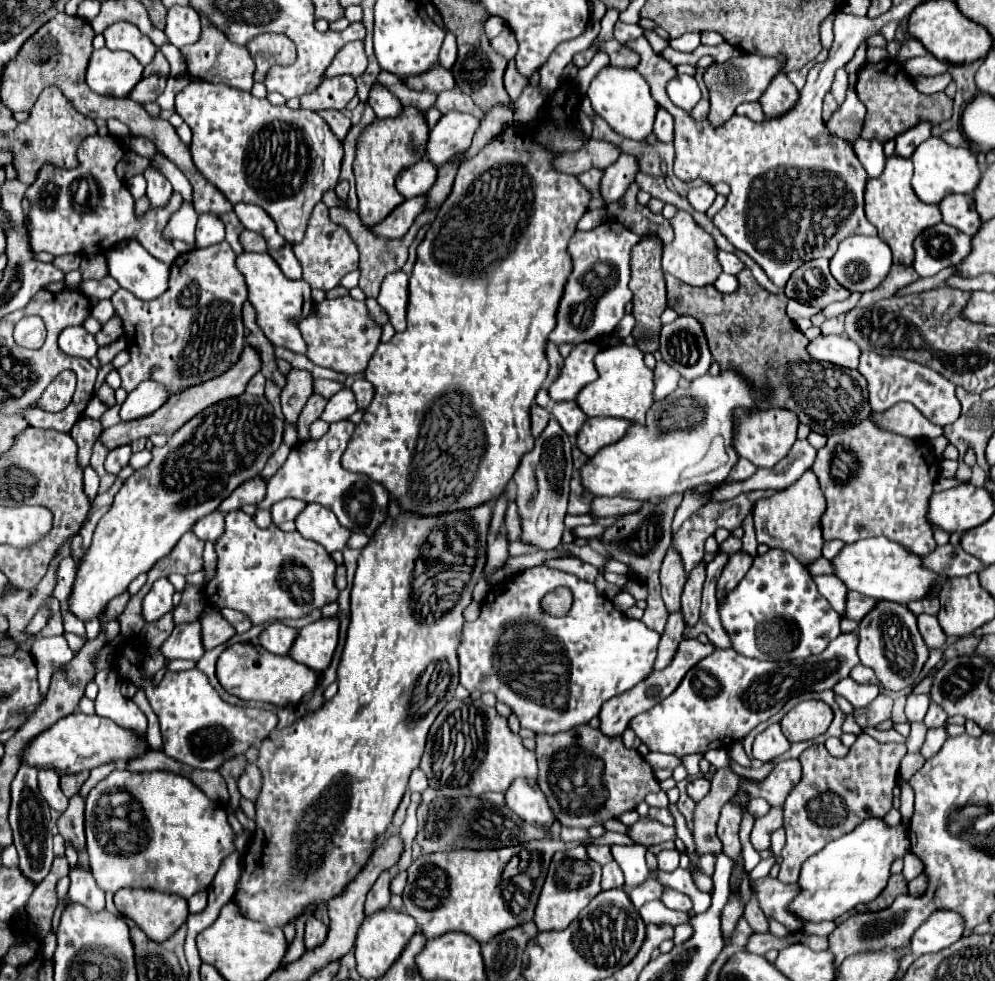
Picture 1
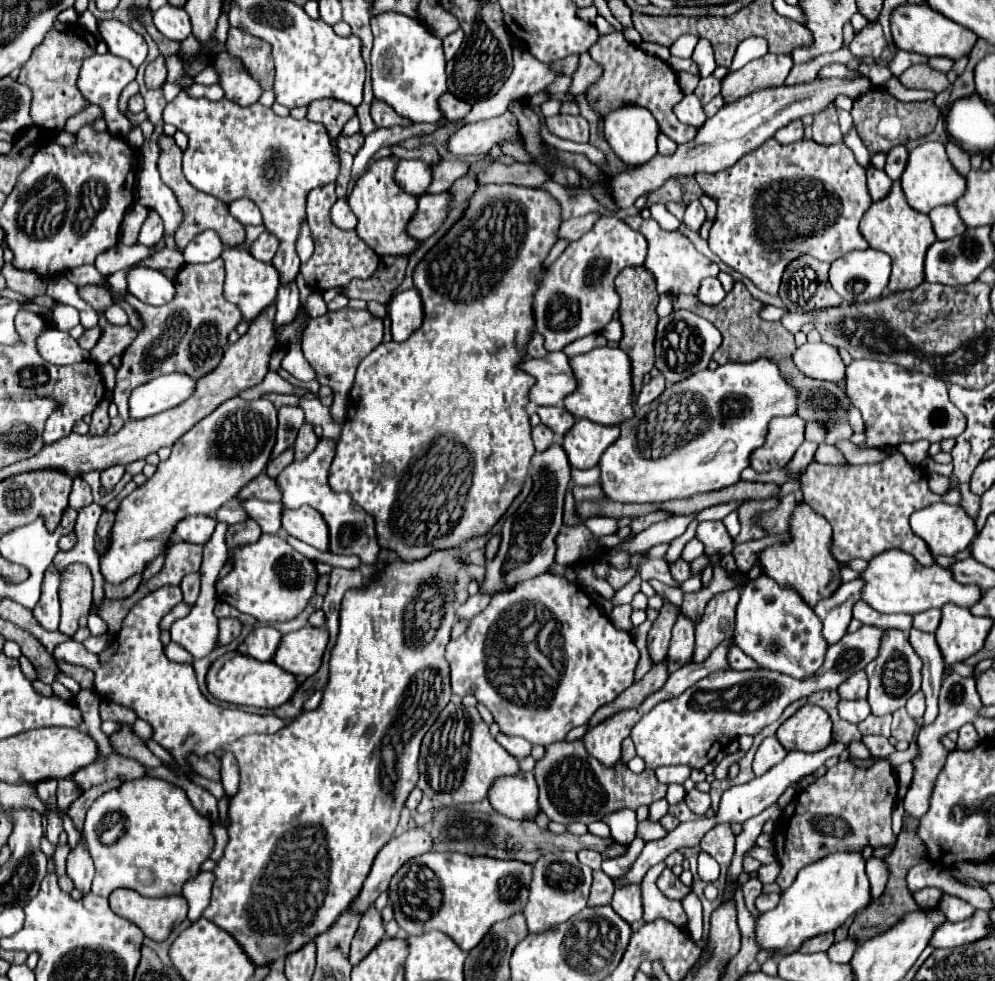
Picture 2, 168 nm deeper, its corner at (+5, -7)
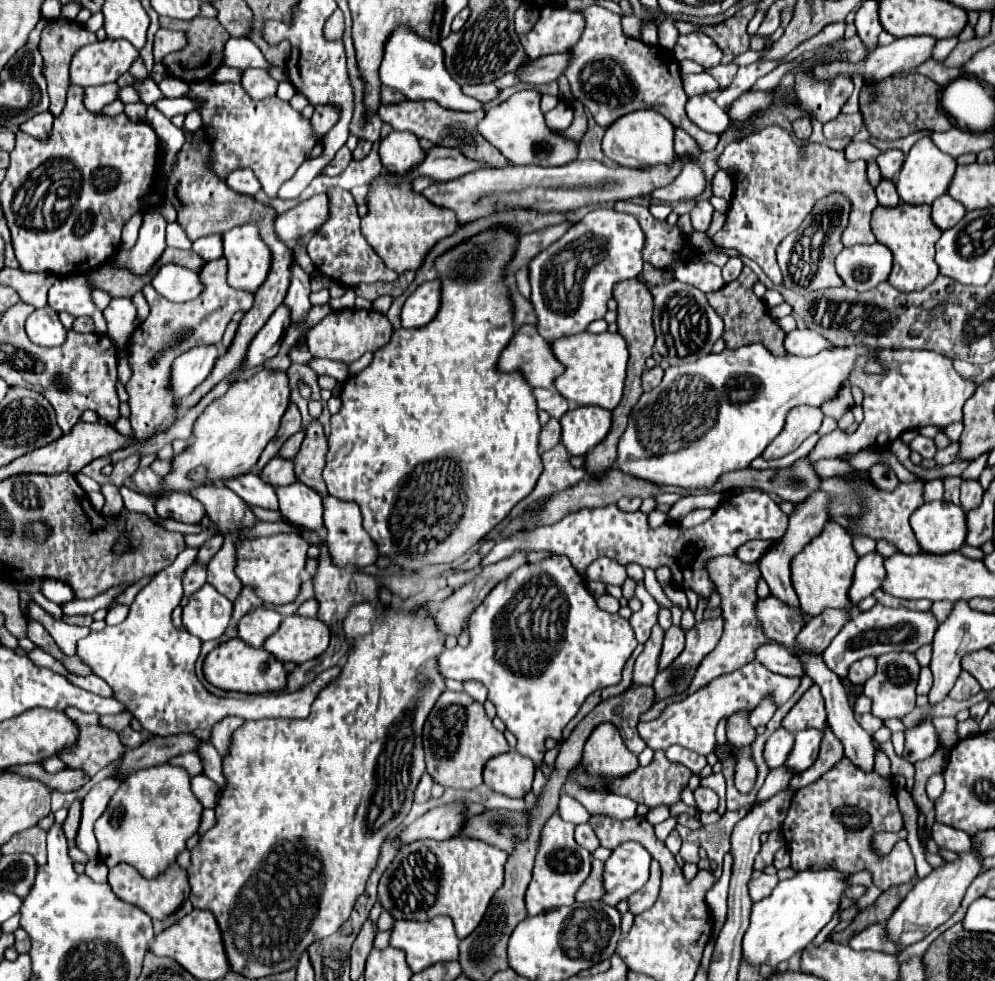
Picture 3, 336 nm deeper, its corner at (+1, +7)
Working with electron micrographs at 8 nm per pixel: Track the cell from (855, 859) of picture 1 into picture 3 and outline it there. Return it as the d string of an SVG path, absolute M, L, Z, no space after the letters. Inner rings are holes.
M829 865L823 869L803 869L797 871L795 877L779 881L773 893L751 909L751 925L743 937L743 957L755 965L777 965L805 949L837 913L845 889L849 887L849 877L851 873Z

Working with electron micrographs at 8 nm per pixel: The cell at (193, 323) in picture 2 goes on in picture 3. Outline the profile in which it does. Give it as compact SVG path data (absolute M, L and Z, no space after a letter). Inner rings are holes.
M225 257L207 261L199 271L199 279L203 283L201 295L185 303L173 303L161 297L159 293L155 293L151 285L143 287L143 295L151 307L151 313L129 337L127 355L129 355L131 377L125 385L129 393L127 403L131 407L129 421L139 441L145 441L155 433L165 431L169 425L175 423L173 395L165 389L165 385L169 383L169 369L173 359L195 345L219 345L233 313L247 311L253 305L253 293L245 293L229 287L225 273L227 273Z

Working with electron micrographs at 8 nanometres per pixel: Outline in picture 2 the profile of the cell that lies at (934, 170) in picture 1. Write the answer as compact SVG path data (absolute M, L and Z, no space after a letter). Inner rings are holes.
M921 143L909 153L907 167L901 175L901 189L907 197L907 203L919 211L919 213L929 213L937 205L951 205L955 203L963 193L965 193L965 177L961 177L951 161L947 159L945 145L941 143Z

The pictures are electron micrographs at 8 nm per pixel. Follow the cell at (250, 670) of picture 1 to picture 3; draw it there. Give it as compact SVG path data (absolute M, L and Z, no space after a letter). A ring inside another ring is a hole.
M229 639L225 645L219 645L213 649L203 663L205 679L225 691L243 691L243 693L273 693L283 691L287 681L287 671L279 659L275 659L265 649L253 649L251 645L245 645L241 639Z

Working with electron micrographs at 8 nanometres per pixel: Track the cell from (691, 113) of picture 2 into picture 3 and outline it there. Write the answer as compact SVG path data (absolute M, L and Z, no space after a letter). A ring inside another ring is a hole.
M707 93L689 97L687 115L703 131L709 131L709 133L715 133L715 135L721 135L729 127L727 113L721 107L717 107L713 97L707 95Z

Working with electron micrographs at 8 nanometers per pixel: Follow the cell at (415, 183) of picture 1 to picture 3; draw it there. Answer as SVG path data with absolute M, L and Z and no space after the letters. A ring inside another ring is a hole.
M391 131L385 139L381 139L379 155L383 167L393 173L409 173L425 161L425 151L419 145L419 139L413 137L413 133L399 131Z

